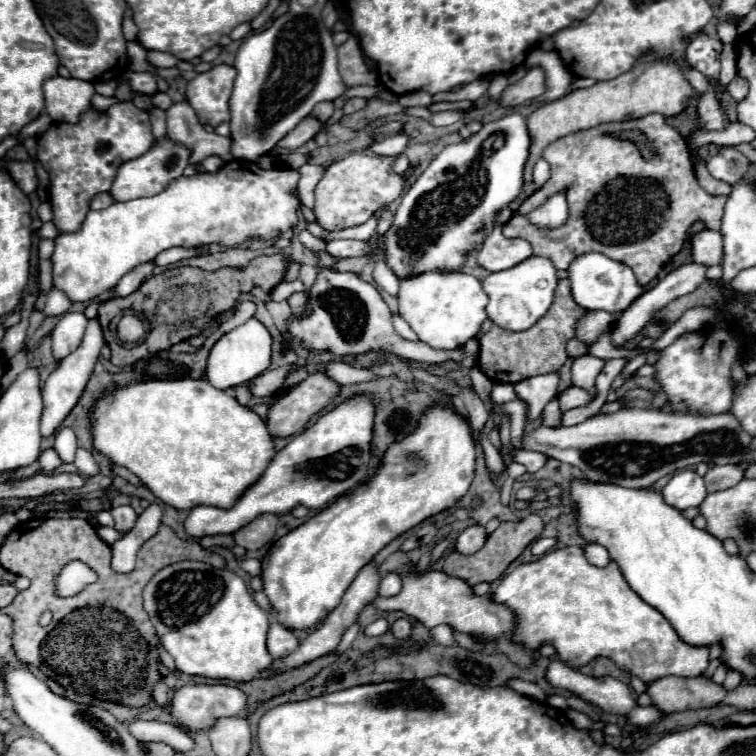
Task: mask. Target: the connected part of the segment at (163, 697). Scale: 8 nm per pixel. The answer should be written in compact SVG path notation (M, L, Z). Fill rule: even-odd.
M162 679L162 681L156 685L156 689L154 689L154 701L156 701L156 705L158 705L160 709L168 709L168 705L170 705L168 687L166 687L164 679Z

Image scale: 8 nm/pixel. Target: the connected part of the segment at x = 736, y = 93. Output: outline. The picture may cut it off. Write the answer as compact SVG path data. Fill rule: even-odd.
M736 75L728 87L728 93L734 97L734 101L742 101L746 97L746 91L748 91L748 83Z

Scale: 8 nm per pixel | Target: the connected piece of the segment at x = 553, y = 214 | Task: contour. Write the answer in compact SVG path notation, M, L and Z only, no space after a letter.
M566 191L550 195L540 207L526 213L526 219L538 229L558 229L568 219L568 201Z

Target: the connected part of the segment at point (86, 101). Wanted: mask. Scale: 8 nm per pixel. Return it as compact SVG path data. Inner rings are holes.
M50 77L44 81L46 113L52 121L76 123L78 117L90 107L94 85L74 77Z

